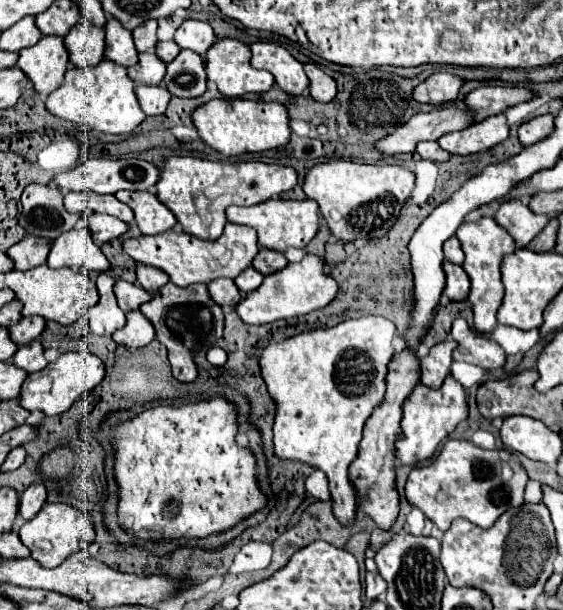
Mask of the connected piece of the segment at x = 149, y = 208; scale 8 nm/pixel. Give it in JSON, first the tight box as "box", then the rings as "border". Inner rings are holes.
{"box":[116,191,176,235],"border":[[[118,191],[116,197],[132,207],[136,225],[144,235],[158,235],[176,225],[174,213],[148,191]]]}

